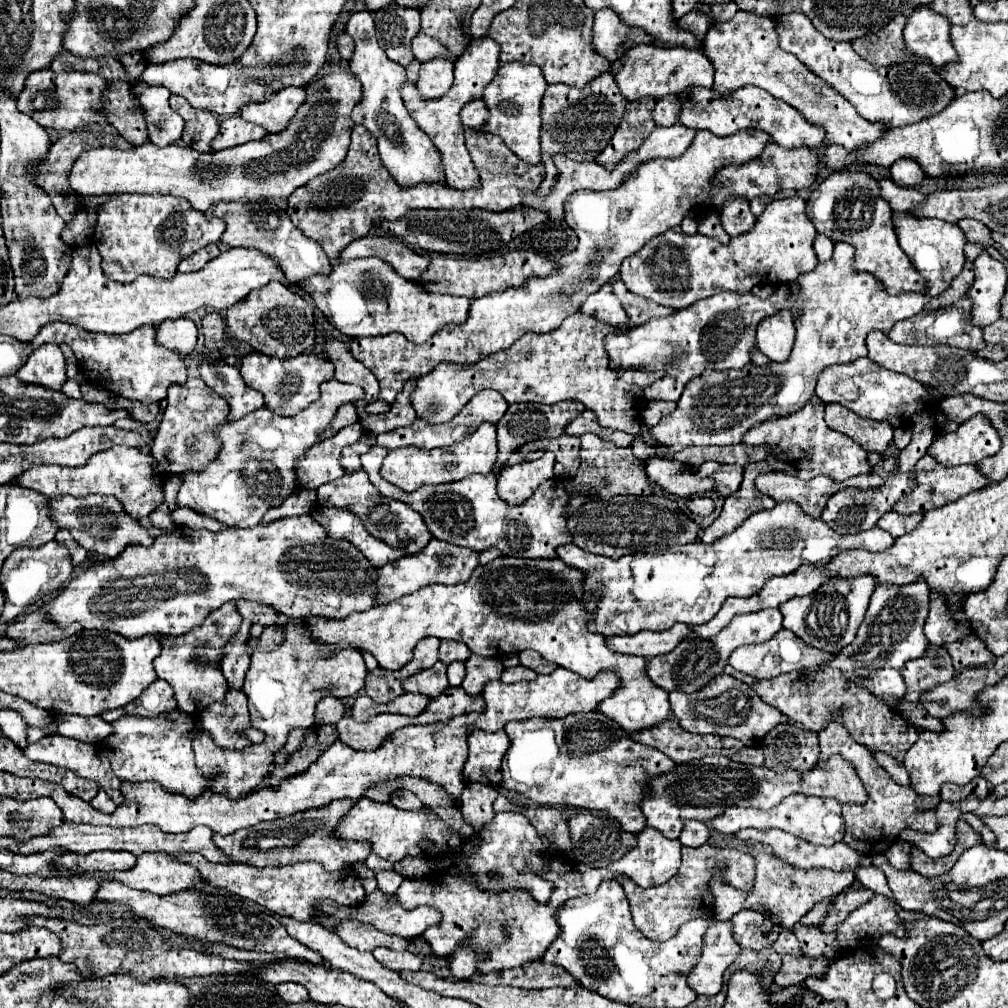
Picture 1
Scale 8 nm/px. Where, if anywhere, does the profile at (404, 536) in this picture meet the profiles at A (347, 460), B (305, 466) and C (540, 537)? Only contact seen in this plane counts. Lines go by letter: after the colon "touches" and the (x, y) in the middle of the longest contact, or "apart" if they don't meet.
A: touches (352, 473)
B: touches (329, 481)
C: touches (399, 501)

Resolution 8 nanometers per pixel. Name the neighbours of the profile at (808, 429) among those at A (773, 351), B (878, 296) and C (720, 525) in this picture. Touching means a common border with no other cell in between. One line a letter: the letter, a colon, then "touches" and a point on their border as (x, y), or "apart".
A: apart
B: touches (777, 417)
C: touches (769, 464)

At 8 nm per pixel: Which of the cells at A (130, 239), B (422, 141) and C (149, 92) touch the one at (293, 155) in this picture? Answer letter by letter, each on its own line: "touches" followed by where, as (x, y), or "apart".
A: touches (160, 193)
B: touches (361, 91)
C: touches (160, 145)

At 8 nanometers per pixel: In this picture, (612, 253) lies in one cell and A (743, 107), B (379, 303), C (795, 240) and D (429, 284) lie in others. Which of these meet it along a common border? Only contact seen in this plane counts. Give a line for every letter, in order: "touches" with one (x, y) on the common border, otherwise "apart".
A: touches (735, 132)
B: touches (409, 339)
C: touches (643, 245)
D: touches (519, 286)

